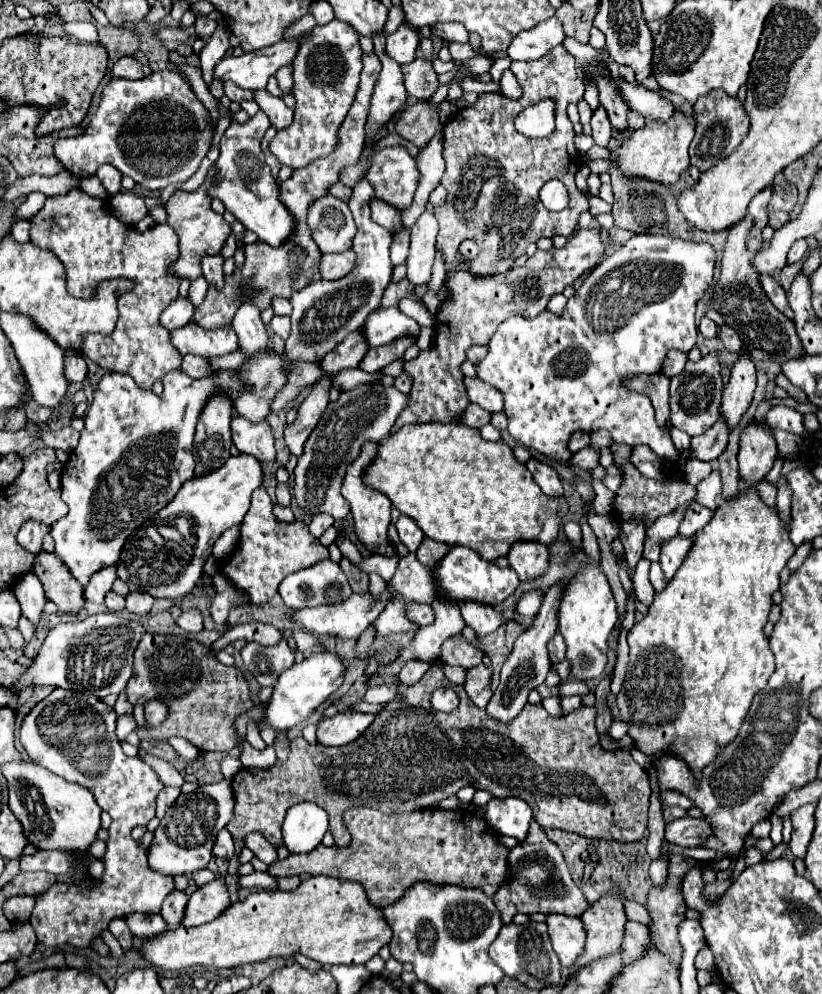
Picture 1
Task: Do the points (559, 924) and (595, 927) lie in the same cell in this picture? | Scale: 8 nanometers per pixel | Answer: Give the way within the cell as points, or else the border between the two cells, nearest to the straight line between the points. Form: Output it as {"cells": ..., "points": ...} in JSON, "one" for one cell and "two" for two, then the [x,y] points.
{"cells":"two","points":[[573,968],[573,965],[576,963],[577,957],[580,956],[582,952],[584,952],[586,941],[583,922],[579,919],[579,917]]}

